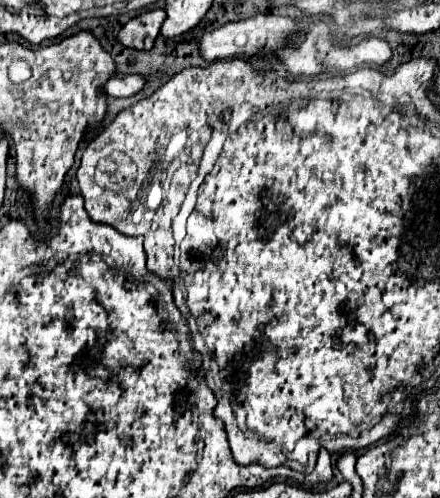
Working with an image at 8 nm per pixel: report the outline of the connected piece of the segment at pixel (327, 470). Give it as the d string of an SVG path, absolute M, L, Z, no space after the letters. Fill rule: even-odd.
M325 448L319 450L319 460L317 460L313 474L317 476L319 482L331 482L333 480L333 462L331 462L331 454Z

